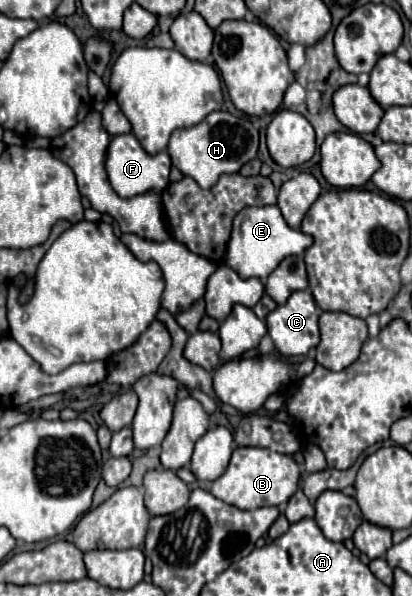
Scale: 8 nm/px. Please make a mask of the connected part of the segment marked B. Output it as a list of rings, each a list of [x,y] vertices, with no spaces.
[[[236,447],[226,471],[212,483],[210,493],[228,505],[234,505],[242,511],[252,511],[264,505],[286,503],[296,493],[298,479],[300,467],[292,457],[260,447]]]

